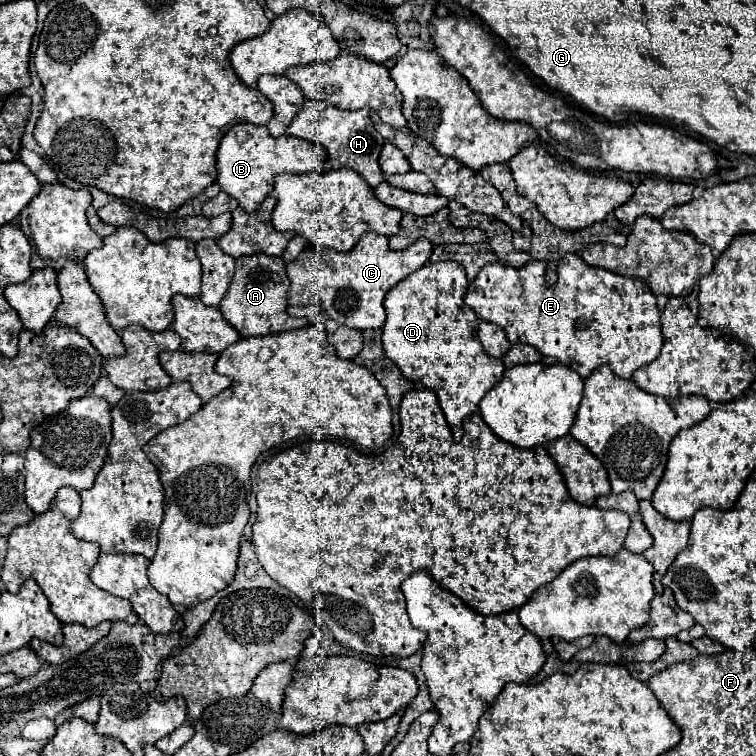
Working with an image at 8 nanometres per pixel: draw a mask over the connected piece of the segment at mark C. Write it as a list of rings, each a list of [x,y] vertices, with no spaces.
[[[367,232],[359,238],[357,246],[349,252],[337,252],[331,248],[315,248],[309,244],[295,260],[287,262],[287,276],[291,280],[289,288],[289,304],[305,306],[313,304],[313,298],[321,302],[327,314],[355,330],[371,330],[381,328],[385,324],[383,298],[385,294],[405,276],[423,268],[433,252],[433,244],[429,240],[417,240],[405,250],[391,250],[389,240],[375,232]]]

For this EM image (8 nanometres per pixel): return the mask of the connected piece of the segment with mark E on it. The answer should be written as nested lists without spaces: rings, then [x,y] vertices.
[[[565,254],[559,260],[559,278],[555,284],[545,282],[545,262],[531,260],[521,268],[507,266],[503,262],[487,264],[481,268],[479,276],[471,282],[469,292],[465,296],[465,304],[485,322],[497,324],[507,332],[511,344],[529,344],[537,348],[543,356],[557,358],[571,370],[575,370],[581,378],[587,378],[595,368],[607,364],[617,376],[623,380],[631,378],[631,374],[653,362],[663,344],[661,322],[657,296],[643,284],[643,280],[633,280],[627,276],[619,276],[605,268],[587,266],[579,254]]]

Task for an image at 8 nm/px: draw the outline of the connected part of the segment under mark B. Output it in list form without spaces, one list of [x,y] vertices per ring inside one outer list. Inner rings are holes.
[[[235,124],[221,140],[217,152],[217,170],[219,170],[217,182],[223,188],[223,192],[233,196],[245,212],[255,212],[255,208],[259,208],[259,204],[271,192],[277,174],[323,172],[325,164],[327,164],[327,152],[321,144],[311,144],[311,140],[291,138],[291,136],[273,138],[267,126]]]

